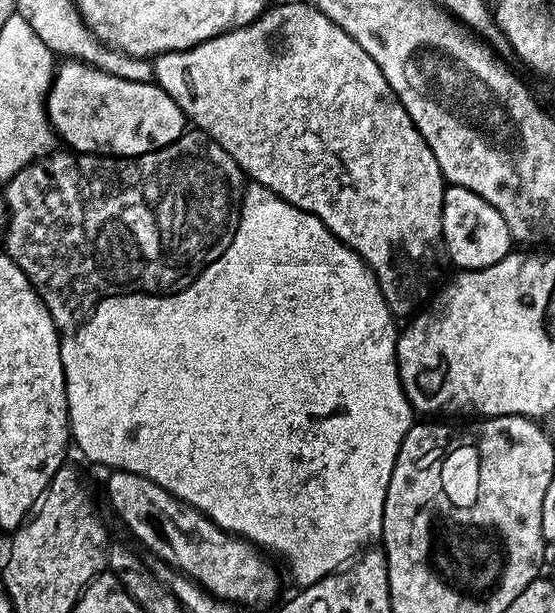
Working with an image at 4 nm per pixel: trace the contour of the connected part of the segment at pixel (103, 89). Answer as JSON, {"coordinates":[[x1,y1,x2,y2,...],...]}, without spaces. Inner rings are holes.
{"coordinates":[[66,60,57,67,54,83,50,85,47,98,47,114,55,135,62,138,71,151,80,154,101,154,115,158,135,158,148,152,156,152,172,144,187,129,188,119,182,109,158,86,157,82,136,82,108,76,88,64]]}

